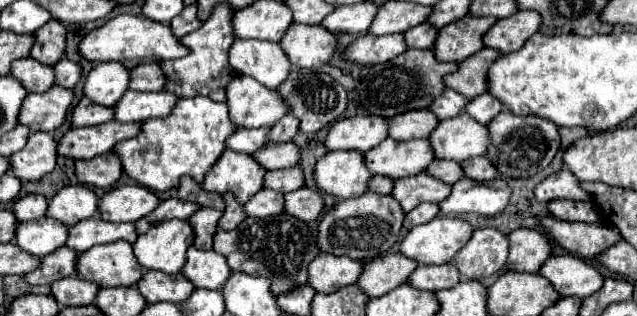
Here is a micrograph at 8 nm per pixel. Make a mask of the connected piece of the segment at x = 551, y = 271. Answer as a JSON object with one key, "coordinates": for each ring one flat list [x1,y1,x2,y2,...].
{"coordinates":[[571,254,551,256,539,272,555,286,561,296,587,298,603,286,603,274]]}

